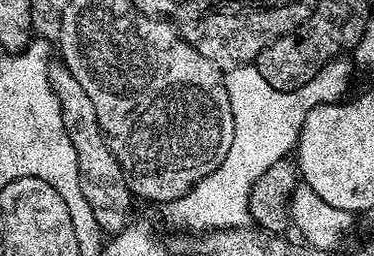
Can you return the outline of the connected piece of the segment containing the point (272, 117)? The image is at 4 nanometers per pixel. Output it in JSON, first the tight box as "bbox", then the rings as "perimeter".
{"bbox":[165,58,356,233],"perimeter":[[[349,58],[328,61],[312,81],[295,91],[277,91],[264,81],[257,66],[233,67],[225,72],[228,101],[232,105],[232,149],[228,157],[208,177],[200,180],[184,197],[165,204],[166,215],[178,227],[197,233],[224,231],[228,227],[245,227],[251,222],[248,197],[256,177],[260,177],[276,161],[287,158],[297,148],[304,121],[321,103],[339,102],[350,87],[350,74],[356,68]]]}

